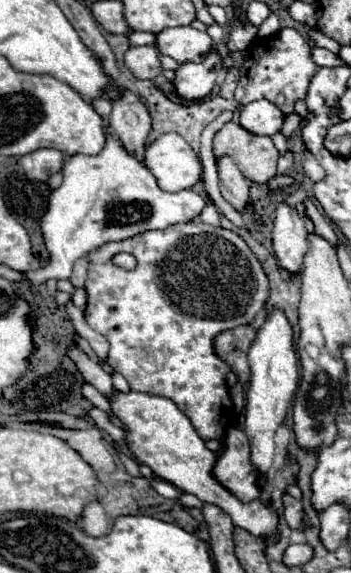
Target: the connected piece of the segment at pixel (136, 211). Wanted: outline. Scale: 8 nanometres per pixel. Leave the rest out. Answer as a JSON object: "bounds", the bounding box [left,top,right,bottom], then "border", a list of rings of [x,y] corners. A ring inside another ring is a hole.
{"bounds":[26,129,206,291],"border":[[[108,129],[106,145],[98,155],[72,155],[64,163],[64,181],[52,191],[48,211],[40,223],[50,261],[46,267],[26,273],[26,277],[36,291],[48,279],[70,279],[74,261],[100,245],[152,229],[166,229],[176,223],[190,223],[200,217],[206,205],[206,197],[192,189],[178,193],[162,191],[154,175],[136,161]]]}

